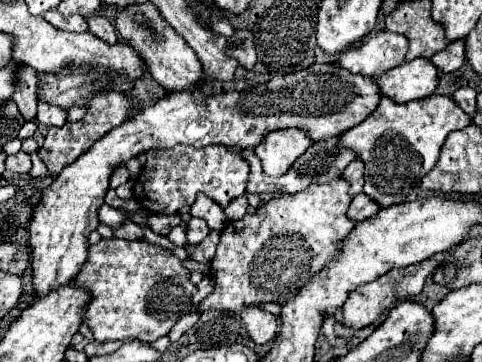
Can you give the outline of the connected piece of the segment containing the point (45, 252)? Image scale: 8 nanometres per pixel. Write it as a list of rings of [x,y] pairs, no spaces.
[[[311,64],[309,68],[285,76],[275,76],[267,84],[257,84],[243,92],[223,92],[215,96],[207,96],[201,90],[193,90],[191,94],[177,92],[157,100],[153,106],[141,108],[131,120],[113,128],[109,134],[97,140],[91,146],[91,150],[87,150],[73,164],[63,168],[63,172],[57,178],[53,178],[53,182],[41,192],[41,200],[33,208],[33,218],[29,222],[29,244],[33,250],[33,260],[31,260],[33,292],[37,296],[45,296],[51,290],[71,284],[71,280],[79,274],[87,258],[87,248],[89,248],[87,234],[97,230],[99,226],[97,210],[103,204],[103,196],[109,188],[109,176],[113,168],[119,166],[121,162],[127,162],[151,148],[173,148],[175,144],[189,144],[195,148],[203,148],[209,144],[223,144],[223,146],[237,146],[241,150],[247,148],[251,150],[257,146],[257,142],[261,142],[261,138],[265,138],[265,134],[281,128],[303,128],[309,132],[311,140],[319,142],[331,136],[339,136],[345,130],[361,124],[377,108],[379,98],[381,98],[379,88],[373,82],[373,78],[351,74],[337,64]]]

